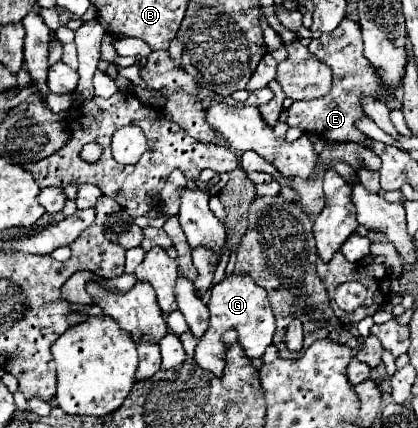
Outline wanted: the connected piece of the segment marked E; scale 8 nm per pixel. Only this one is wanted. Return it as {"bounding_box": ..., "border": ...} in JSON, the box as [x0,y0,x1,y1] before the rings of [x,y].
{"bounding_box":[286,18,382,144],"border":[[[344,18],[334,32],[318,40],[312,40],[308,44],[308,50],[318,50],[318,60],[332,68],[332,88],[326,96],[318,100],[292,102],[288,108],[288,116],[286,116],[288,126],[302,128],[304,132],[316,134],[328,142],[362,144],[366,136],[356,128],[356,120],[364,116],[362,106],[360,106],[360,96],[372,94],[378,98],[382,94],[382,88],[378,86],[378,74],[374,74],[374,68],[362,54],[362,40],[360,40],[358,24]]]}

